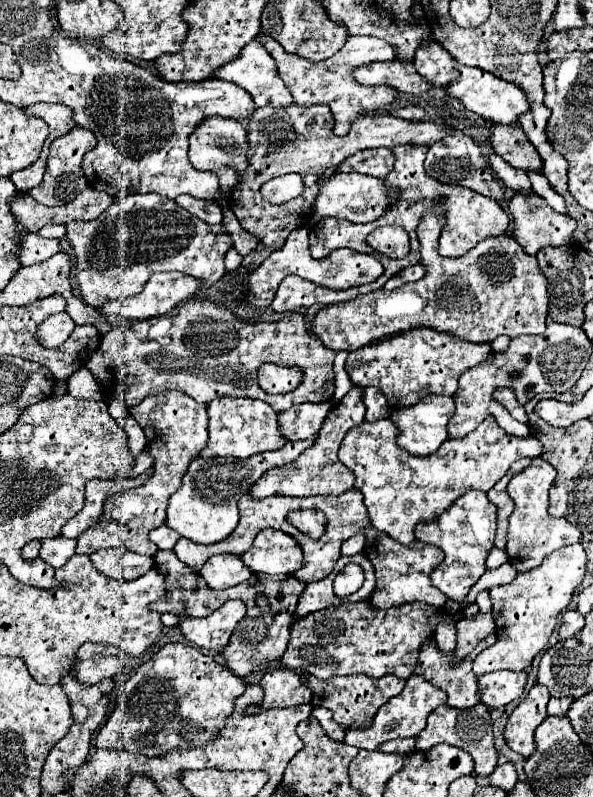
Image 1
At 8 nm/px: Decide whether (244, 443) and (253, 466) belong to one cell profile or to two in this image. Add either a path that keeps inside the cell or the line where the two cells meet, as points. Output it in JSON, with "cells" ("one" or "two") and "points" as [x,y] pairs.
{"cells":"two","points":[[200,456],[225,458],[231,457],[242,460],[247,459],[248,457],[253,457],[258,453],[282,449],[282,447],[286,445],[287,442]]}

